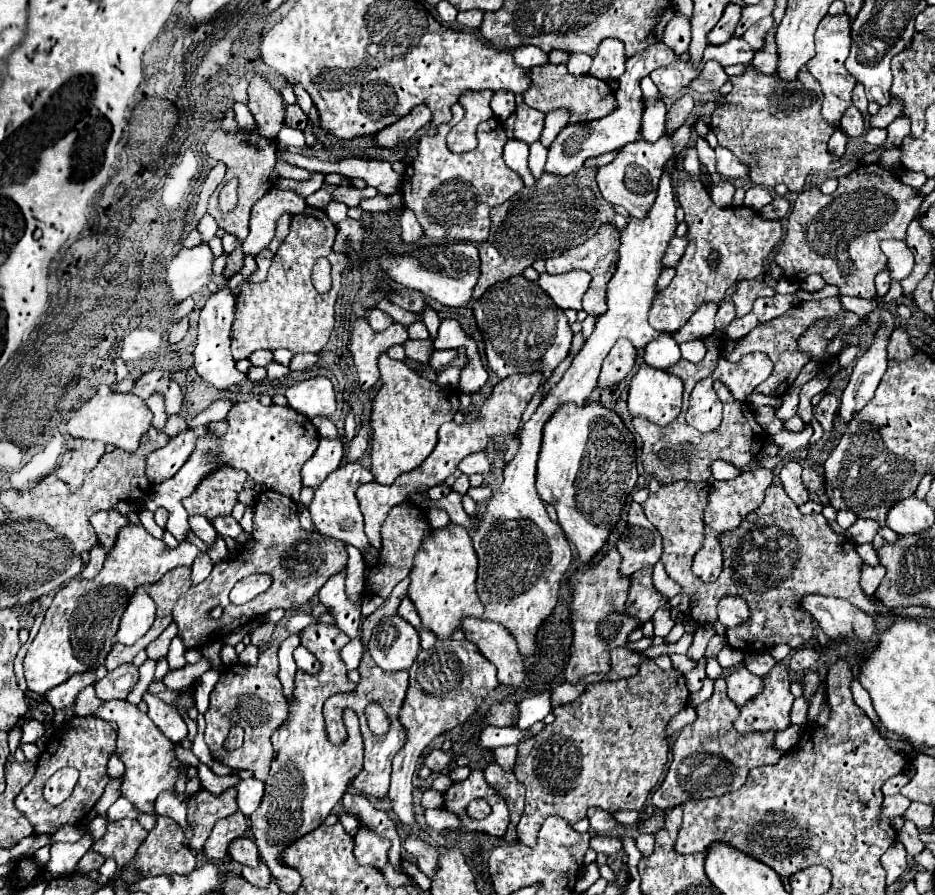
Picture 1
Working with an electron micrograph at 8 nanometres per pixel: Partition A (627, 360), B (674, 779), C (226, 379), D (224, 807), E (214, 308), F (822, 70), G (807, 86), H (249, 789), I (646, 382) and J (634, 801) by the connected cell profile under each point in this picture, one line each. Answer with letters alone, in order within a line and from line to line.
A
B
C E
D
F
G
H
I
J

